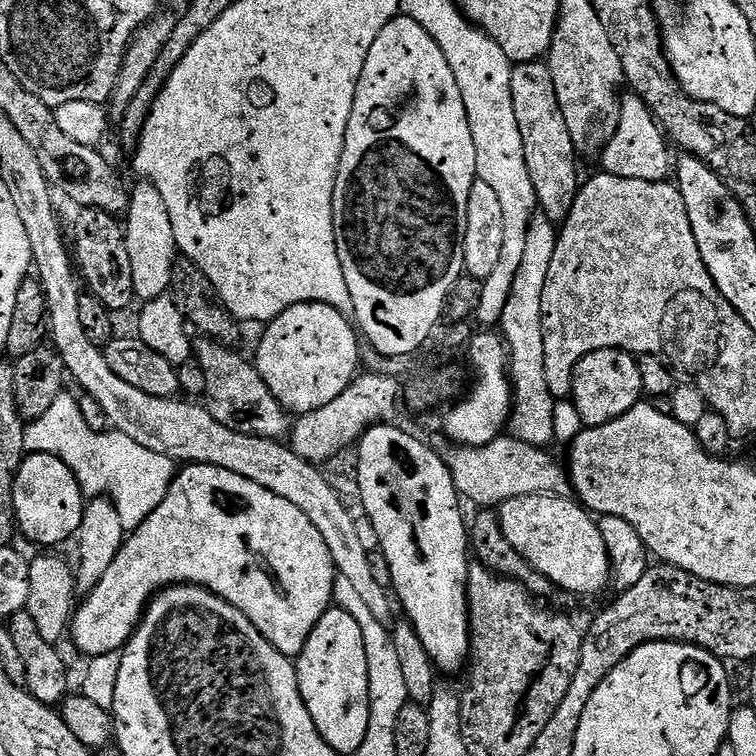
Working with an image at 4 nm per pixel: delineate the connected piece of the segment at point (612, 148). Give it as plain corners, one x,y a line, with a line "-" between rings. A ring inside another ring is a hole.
634,94
623,97
620,125
610,142
599,153
600,168
618,178
642,178
642,182
667,181
674,168
674,156
668,153
669,141
663,128
652,117
652,111
645,106
642,98

